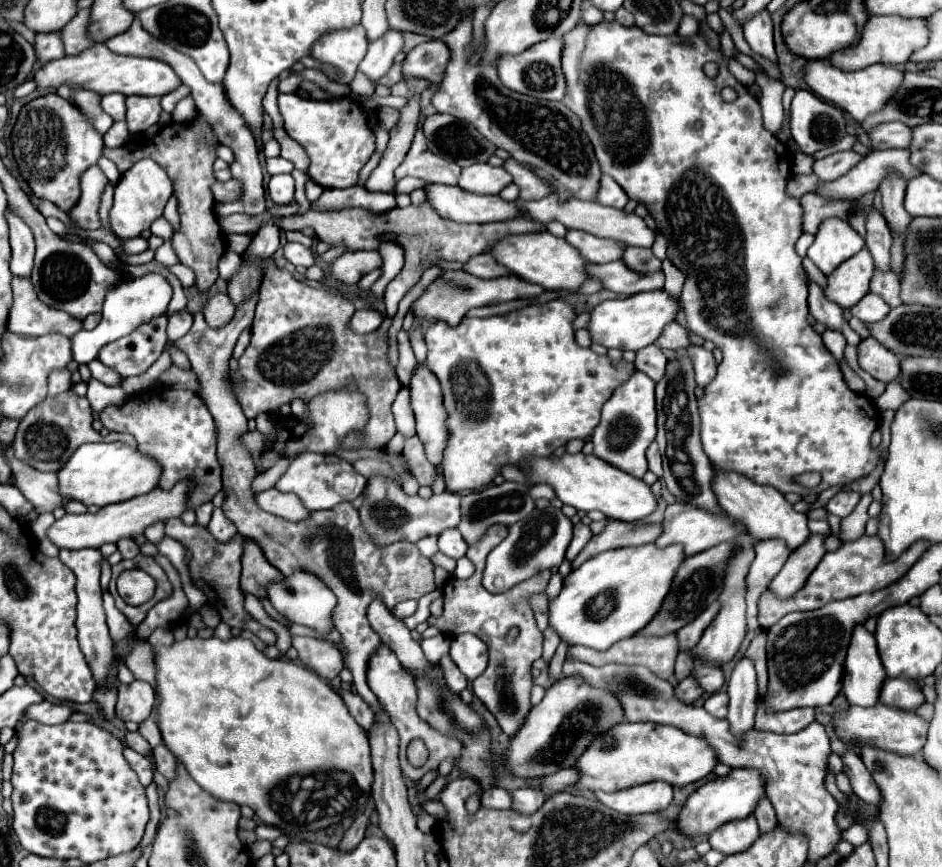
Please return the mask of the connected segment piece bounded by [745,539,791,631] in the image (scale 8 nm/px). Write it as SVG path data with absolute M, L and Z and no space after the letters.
M753 539L755 559L747 573L747 629L757 631L761 625L757 621L757 599L761 593L769 587L773 577L779 573L779 569L785 565L787 557L791 555L791 549L781 539L767 539L757 541Z

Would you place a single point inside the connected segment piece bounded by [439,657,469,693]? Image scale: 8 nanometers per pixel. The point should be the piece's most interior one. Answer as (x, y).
(455, 679)

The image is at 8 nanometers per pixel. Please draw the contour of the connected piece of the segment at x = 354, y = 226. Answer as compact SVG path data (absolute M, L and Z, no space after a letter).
M429 201L421 205L409 205L405 209L391 209L389 213L371 213L367 209L339 209L339 211L307 211L303 215L289 215L289 217L273 217L267 211L261 215L229 215L225 219L219 219L221 231L223 233L257 233L263 223L273 223L283 231L301 231L305 227L311 227L315 235L321 241L327 241L331 245L347 245L349 251L359 251L359 249L377 249L379 243L383 241L397 241L405 249L405 267L401 273L387 285L385 289L385 305L387 305L387 317L393 317L397 313L397 303L403 299L403 295L419 281L421 273L417 273L417 265L421 261L459 261L465 263L469 257L477 253L487 253L489 245L493 241L509 235L509 233L533 233L533 231L543 231L545 225L531 221L531 219L517 219L517 221L503 221L503 223L455 223L451 219L441 217Z

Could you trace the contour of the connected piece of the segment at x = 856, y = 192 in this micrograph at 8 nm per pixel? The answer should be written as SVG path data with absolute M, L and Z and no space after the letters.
M907 149L871 151L847 175L839 177L837 181L823 183L817 193L829 199L859 199L861 195L875 191L889 171L899 171L905 179L913 179L919 175L919 171L913 169L913 165L909 163Z

